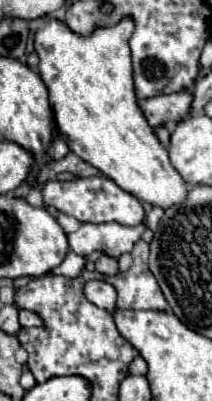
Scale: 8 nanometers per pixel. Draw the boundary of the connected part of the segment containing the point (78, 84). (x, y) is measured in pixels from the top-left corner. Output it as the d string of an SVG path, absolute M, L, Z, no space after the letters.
M49 19L41 31L35 33L35 51L39 55L39 75L49 89L49 103L55 115L59 137L69 149L83 161L97 167L109 179L113 179L123 191L135 195L139 201L153 207L173 207L187 199L189 183L169 163L169 153L155 135L155 129L147 123L133 85L133 67L129 37L133 33L133 21L123 19L115 27L95 29L93 35L83 37L73 33L65 23Z

